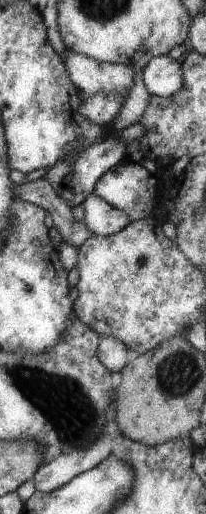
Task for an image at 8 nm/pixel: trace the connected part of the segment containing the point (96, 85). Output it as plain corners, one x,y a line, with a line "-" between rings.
67,49
64,65
71,82
82,91
83,97
100,92
126,96
137,77
134,67
99,62

